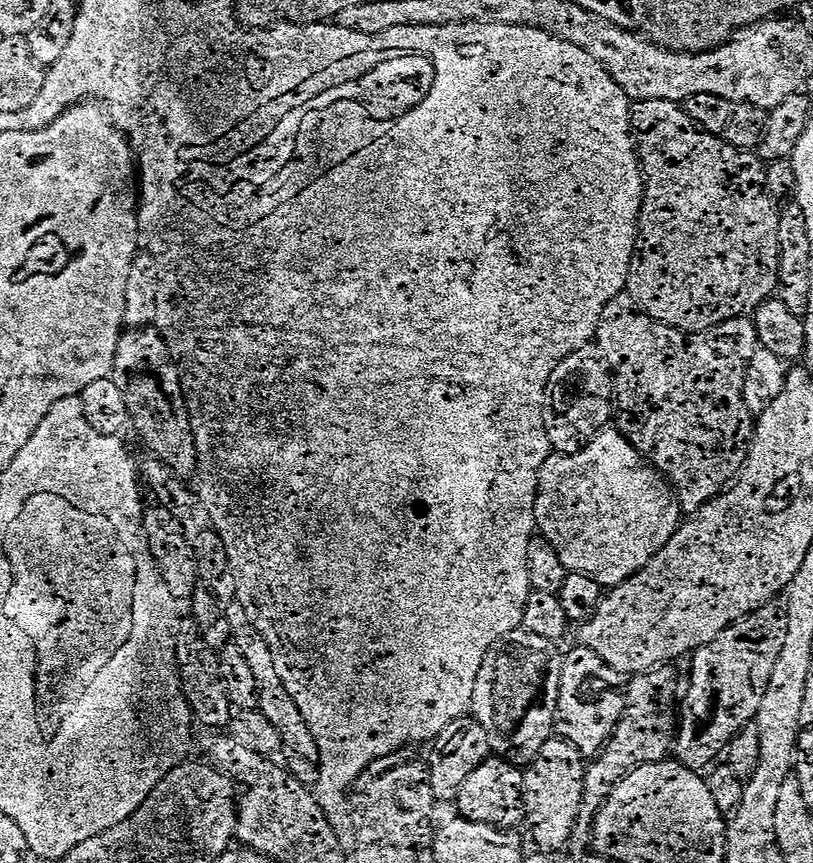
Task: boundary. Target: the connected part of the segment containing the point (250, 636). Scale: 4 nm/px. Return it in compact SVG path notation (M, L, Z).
M247 622L233 623L232 635L235 643L237 645L240 643L240 656L244 659L244 664L248 667L248 672L252 675L257 690L260 691L258 711L266 714L268 721L274 722L274 730L278 730L285 749L292 756L305 756L316 760L320 754L318 742L314 742L314 734L310 734L310 726L306 726L306 718L302 718L302 710L294 706L294 698L290 698L290 690L282 686L282 677L278 675L278 669L274 666L274 654L270 654L270 646L262 642L260 635Z

